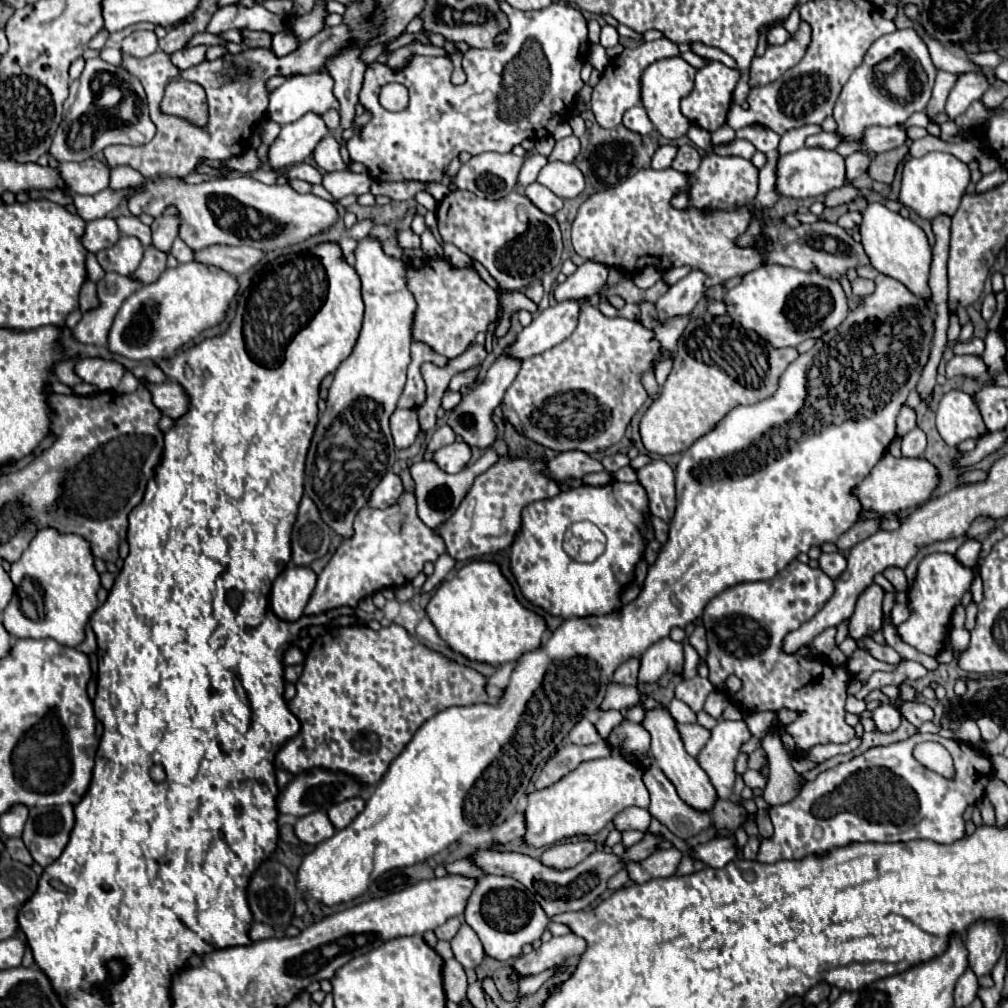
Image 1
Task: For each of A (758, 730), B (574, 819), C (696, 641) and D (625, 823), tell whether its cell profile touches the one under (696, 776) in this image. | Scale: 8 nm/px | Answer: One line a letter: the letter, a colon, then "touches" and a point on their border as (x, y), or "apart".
A: apart
B: touches (652, 757)
C: apart
D: apart

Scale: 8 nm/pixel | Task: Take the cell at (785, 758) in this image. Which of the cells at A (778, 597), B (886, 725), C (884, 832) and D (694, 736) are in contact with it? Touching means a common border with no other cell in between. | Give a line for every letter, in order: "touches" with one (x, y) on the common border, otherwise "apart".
A: touches (782, 744)
B: apart
C: touches (790, 801)
D: apart

